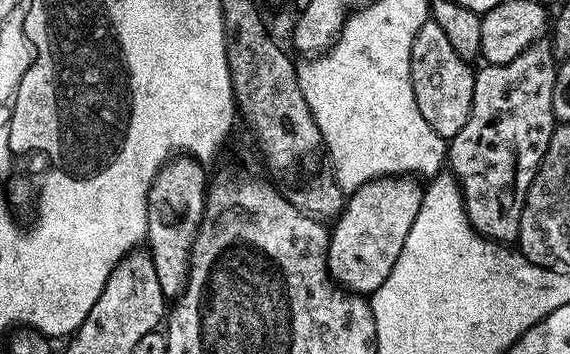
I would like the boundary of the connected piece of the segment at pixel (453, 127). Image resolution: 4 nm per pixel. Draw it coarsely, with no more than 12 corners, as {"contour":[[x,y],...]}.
{"contour":[[432,19],[411,43],[419,115],[452,139],[471,115],[474,76]]}

